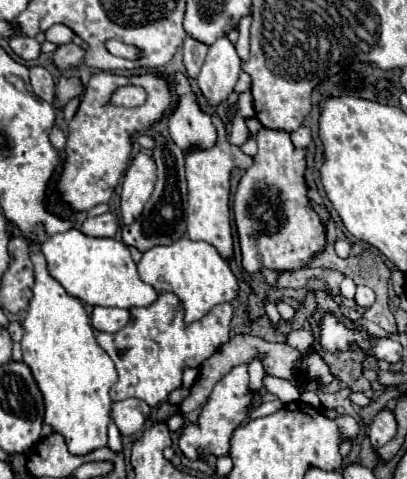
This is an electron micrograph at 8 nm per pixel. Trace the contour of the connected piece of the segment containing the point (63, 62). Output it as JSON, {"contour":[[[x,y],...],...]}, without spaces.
{"contour":[[[65,43],[65,45],[59,45],[53,53],[53,63],[59,67],[59,69],[73,69],[73,67],[79,67],[85,63],[85,51],[75,45],[75,43]]]}

